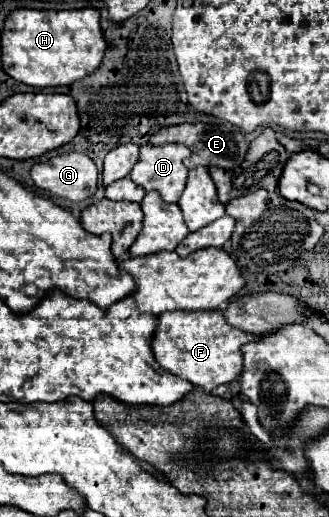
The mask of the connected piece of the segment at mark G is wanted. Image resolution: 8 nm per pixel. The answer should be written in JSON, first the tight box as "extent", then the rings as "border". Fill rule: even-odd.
{"extent":[30,153,98,203],"border":[[[62,153],[44,163],[36,163],[30,171],[36,187],[80,203],[96,193],[98,169],[86,153]]]}

